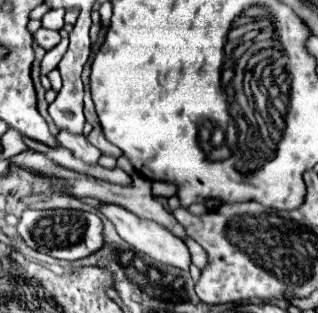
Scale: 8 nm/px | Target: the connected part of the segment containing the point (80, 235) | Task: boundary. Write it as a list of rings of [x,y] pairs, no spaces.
[[[26,210],[16,226],[22,240],[52,258],[58,260],[80,260],[94,252],[98,252],[104,246],[104,234],[102,234],[102,220],[98,214],[92,212],[80,212],[80,210]]]

